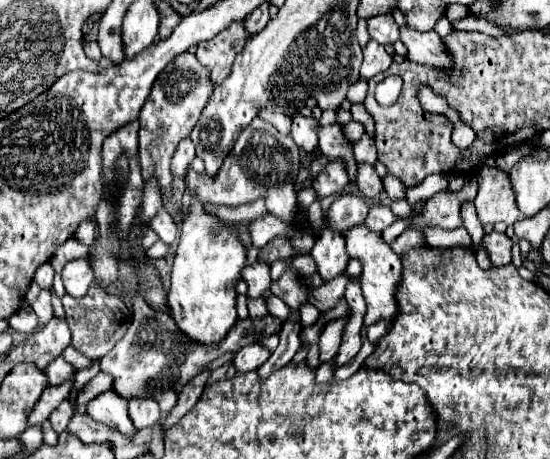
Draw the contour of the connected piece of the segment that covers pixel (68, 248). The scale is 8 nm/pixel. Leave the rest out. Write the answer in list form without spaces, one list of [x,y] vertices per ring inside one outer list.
[[[71,236],[65,244],[61,244],[61,246],[57,248],[55,256],[51,258],[51,264],[53,264],[55,272],[57,272],[57,274],[61,274],[63,266],[65,266],[67,262],[77,260],[77,258],[83,258],[83,256],[87,256],[87,252],[89,252],[89,246],[75,242],[75,236]]]

